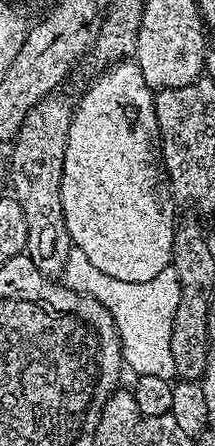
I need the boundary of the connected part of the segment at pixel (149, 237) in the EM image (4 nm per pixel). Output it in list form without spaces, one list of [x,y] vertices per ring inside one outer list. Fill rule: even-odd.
[[[123,60],[114,63],[113,66],[101,71],[98,78],[82,94],[82,99],[76,102],[70,116],[70,127],[68,128],[68,144],[64,148],[64,166],[60,176],[60,208],[64,212],[64,224],[68,228],[68,236],[71,243],[104,276],[110,280],[120,280],[121,282],[147,282],[160,272],[164,272],[171,265],[174,257],[174,231],[176,229],[176,203],[170,193],[168,179],[160,157],[160,147],[158,144],[158,125],[156,124],[156,108],[154,107],[155,91],[144,80],[140,72],[138,63],[133,60]]]

